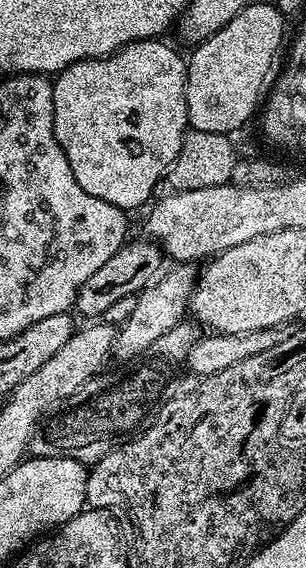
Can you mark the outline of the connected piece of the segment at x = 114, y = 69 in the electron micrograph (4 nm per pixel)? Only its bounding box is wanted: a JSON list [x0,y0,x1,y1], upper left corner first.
[52,39,189,210]

